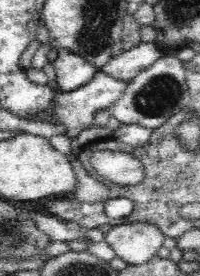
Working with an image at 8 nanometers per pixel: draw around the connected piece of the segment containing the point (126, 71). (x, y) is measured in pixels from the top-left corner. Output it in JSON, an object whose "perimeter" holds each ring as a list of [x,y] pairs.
{"perimeter":[[[140,43],[137,47],[112,57],[100,72],[113,79],[130,82],[161,58],[162,54],[154,44]]]}

